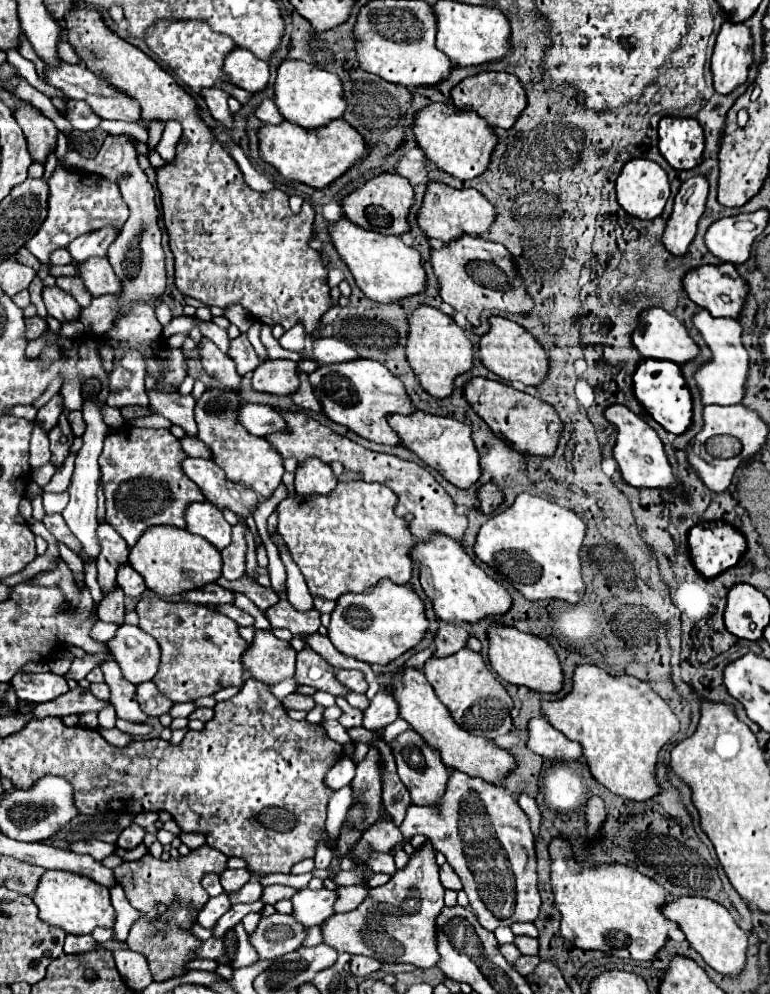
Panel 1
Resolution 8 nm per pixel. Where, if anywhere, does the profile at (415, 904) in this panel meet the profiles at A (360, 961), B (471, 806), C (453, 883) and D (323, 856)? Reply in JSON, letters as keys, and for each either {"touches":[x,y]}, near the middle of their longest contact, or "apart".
{"A":{"touches":[369,956]},"B":{"touches":[431,845]},"C":{"touches":[439,879]},"D":"apart"}

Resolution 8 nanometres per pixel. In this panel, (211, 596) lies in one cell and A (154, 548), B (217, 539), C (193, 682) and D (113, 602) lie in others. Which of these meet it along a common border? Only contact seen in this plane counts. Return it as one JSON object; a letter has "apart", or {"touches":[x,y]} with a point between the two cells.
{"A":{"touches":[198,588]},"B":"apart","C":{"touches":[200,604]},"D":"apart"}

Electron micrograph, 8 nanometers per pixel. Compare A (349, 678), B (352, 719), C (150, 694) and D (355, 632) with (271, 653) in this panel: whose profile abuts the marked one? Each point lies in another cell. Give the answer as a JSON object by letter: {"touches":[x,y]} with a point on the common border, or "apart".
{"A":"apart","B":"apart","C":"apart","D":"apart"}

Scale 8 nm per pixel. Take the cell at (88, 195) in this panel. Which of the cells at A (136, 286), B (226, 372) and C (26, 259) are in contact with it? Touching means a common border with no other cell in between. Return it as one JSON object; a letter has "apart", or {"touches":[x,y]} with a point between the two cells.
{"A":{"touches":[106,179]},"B":"apart","C":{"touches":[35,257]}}

